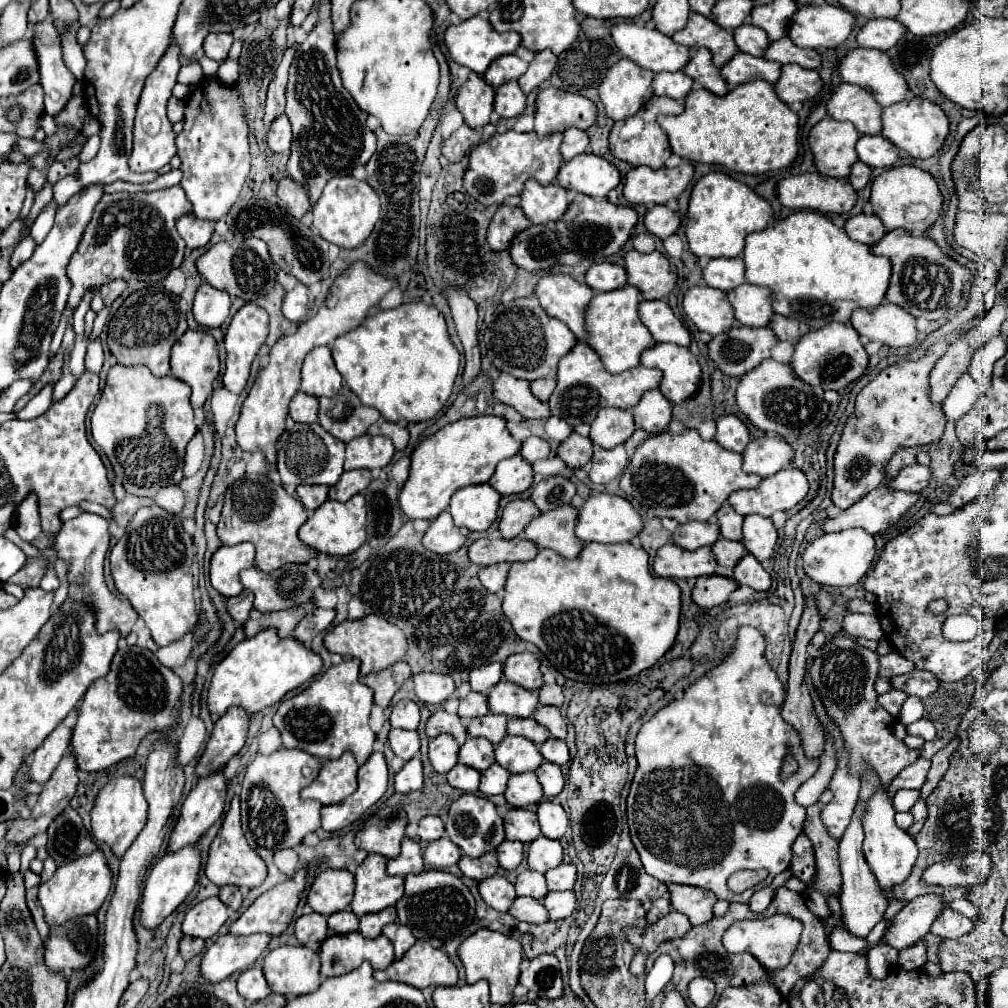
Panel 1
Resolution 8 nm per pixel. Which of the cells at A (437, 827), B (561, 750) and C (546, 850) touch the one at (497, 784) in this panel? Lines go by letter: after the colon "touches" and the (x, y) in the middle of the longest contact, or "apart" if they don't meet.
A: apart
B: apart
C: apart

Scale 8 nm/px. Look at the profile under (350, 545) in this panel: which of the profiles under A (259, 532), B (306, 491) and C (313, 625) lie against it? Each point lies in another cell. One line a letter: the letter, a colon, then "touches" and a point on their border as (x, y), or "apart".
A: touches (302, 540)
B: touches (318, 507)
C: apart

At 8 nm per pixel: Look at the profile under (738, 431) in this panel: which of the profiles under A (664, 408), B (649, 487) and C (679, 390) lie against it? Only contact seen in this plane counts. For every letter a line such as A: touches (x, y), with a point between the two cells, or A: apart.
A: apart
B: touches (727, 448)
C: apart

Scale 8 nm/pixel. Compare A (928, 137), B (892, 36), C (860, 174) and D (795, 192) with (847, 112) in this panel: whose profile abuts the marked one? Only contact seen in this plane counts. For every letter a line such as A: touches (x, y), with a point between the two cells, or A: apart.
A: touches (882, 120)
B: apart
C: apart
D: apart

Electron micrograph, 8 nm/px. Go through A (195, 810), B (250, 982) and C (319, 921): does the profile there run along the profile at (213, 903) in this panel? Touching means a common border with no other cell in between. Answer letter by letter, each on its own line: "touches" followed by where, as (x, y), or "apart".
A: apart
B: apart
C: apart

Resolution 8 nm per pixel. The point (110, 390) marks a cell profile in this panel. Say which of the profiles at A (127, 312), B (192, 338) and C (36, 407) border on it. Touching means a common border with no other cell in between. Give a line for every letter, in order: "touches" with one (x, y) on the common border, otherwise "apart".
A: touches (144, 366)
B: touches (188, 386)
C: apart

